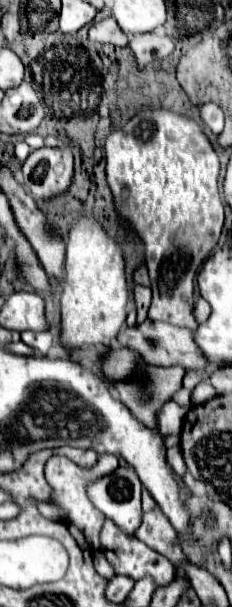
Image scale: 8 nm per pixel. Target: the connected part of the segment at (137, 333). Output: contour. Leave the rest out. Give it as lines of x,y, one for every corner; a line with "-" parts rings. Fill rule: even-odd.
145,320
143,324
137,326
127,326
127,330
121,330
117,336
119,344
129,346
131,350
135,350
139,356
145,358
145,362
151,362
153,366
175,366
181,364
187,370
189,368
205,368
207,362
201,356
201,350
197,348
197,344
193,342
193,332
165,324
165,322
151,322

